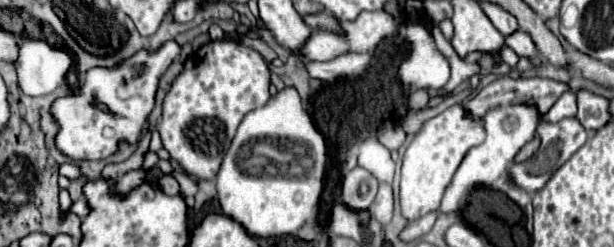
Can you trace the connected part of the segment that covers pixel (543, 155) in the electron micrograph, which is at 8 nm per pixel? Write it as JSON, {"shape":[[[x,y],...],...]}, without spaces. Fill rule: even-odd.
{"shape":[[[576,117],[570,119],[562,119],[558,123],[540,123],[538,125],[538,135],[540,135],[540,149],[524,163],[512,163],[512,167],[508,169],[508,177],[514,177],[516,185],[520,189],[526,191],[538,191],[546,185],[546,181],[554,175],[554,171],[558,167],[562,167],[572,153],[576,153],[588,139],[588,131],[582,127],[582,123],[578,123]]]}

